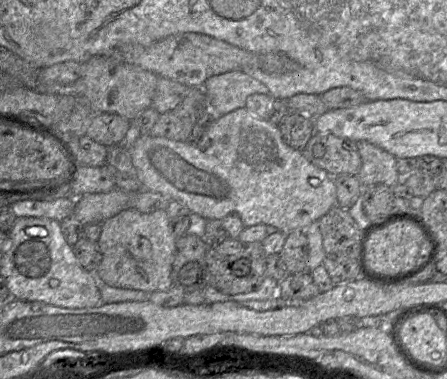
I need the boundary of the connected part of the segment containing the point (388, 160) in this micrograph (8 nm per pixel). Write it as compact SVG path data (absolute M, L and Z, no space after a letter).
M366 141L356 142L356 145L362 160L356 177L362 187L385 185L392 188L402 181L396 157Z

